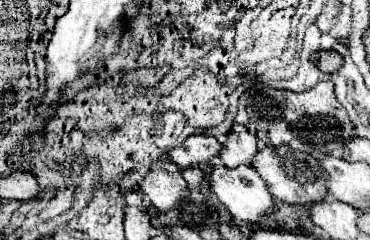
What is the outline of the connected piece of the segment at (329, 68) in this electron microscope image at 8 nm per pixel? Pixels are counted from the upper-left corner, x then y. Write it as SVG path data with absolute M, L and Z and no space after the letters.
M329 50L329 52L319 52L317 58L315 58L315 64L319 66L321 72L325 72L325 74L333 74L333 72L337 72L337 70L341 68L341 64L343 64L343 56L337 54L337 52L333 52L333 50Z

